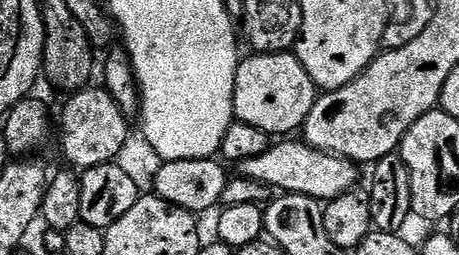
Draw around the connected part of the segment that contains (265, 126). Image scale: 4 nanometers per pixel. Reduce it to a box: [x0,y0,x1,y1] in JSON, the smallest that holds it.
[234,53,320,137]

